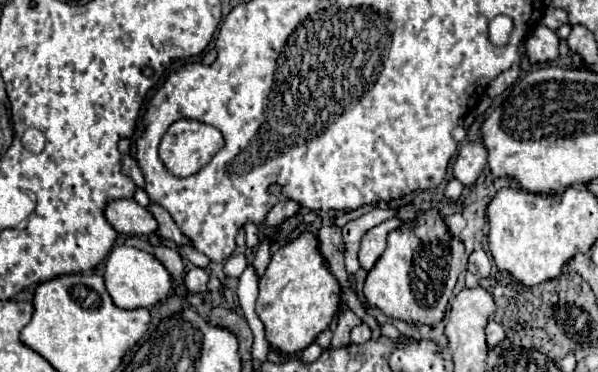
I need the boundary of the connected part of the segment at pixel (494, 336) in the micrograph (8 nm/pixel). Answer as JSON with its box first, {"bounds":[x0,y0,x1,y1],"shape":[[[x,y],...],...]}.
{"bounds":[486,320,506,350],"shape":[[[490,320],[486,326],[486,340],[488,340],[488,350],[494,350],[498,344],[502,344],[502,340],[506,340],[502,326],[496,324],[494,320]]]}

